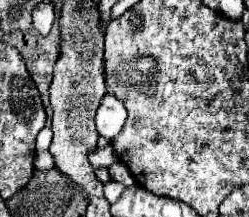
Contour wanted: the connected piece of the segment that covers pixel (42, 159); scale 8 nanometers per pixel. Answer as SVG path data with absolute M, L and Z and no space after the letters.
M49 151L37 153L37 155L35 155L35 167L37 167L37 169L55 169L55 159L51 157Z

